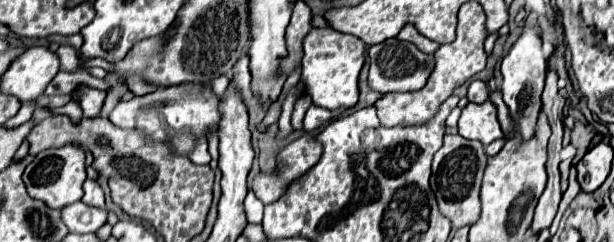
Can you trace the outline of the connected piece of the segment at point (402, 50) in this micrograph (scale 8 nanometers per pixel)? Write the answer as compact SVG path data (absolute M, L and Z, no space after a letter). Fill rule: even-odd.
M387 39L383 43L369 47L369 87L377 93L391 93L391 91L417 91L427 83L427 77L431 73L431 67L435 65L433 55L427 55L419 51L413 43L399 41L399 39Z

